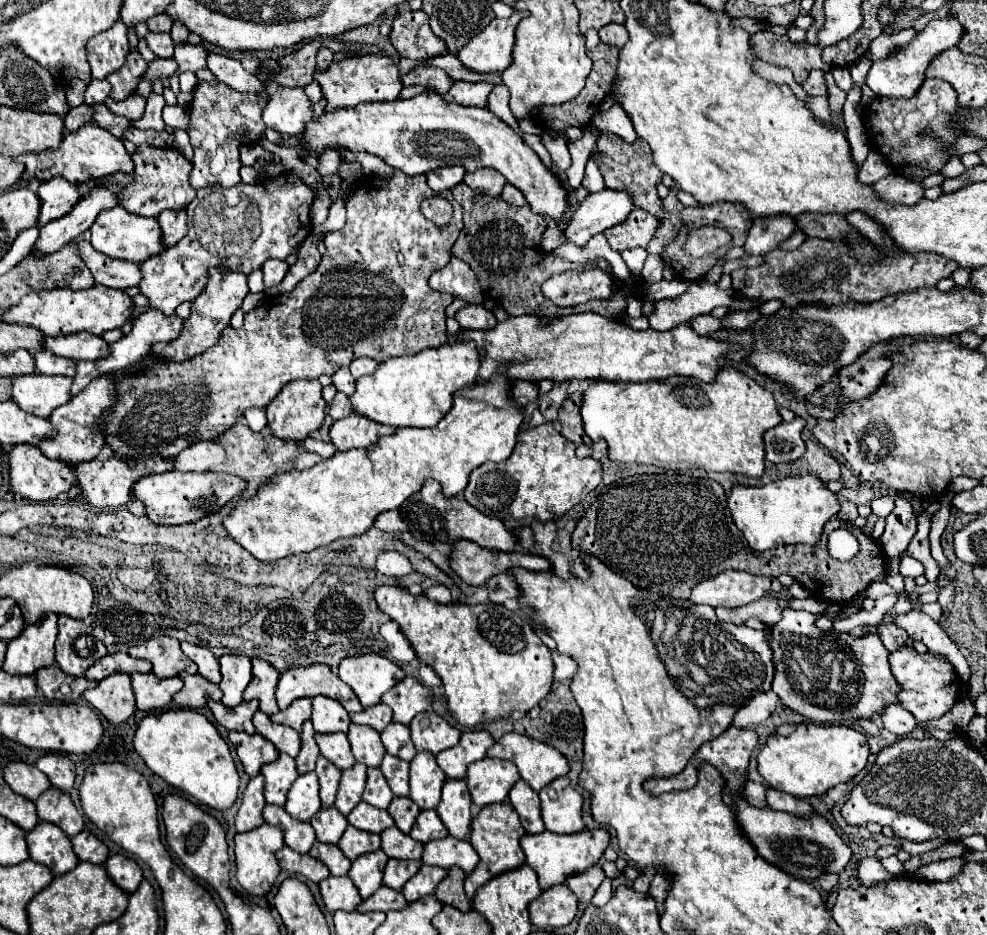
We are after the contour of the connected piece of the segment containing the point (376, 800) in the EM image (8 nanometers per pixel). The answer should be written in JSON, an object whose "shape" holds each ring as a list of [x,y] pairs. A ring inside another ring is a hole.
{"shape":[[[368,769],[368,781],[366,781],[362,801],[366,801],[368,805],[374,805],[378,809],[386,809],[392,799],[394,799],[394,793],[390,791],[382,771],[380,769]]]}

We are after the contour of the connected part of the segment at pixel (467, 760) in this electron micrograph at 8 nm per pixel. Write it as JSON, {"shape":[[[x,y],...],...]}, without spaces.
{"shape":[[[466,731],[460,743],[452,749],[440,751],[436,755],[436,761],[448,779],[464,779],[468,765],[484,759],[492,743],[494,739],[486,731]]]}

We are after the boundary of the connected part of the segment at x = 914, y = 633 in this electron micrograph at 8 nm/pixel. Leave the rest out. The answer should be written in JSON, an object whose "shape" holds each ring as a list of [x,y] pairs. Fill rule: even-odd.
{"shape":[[[908,611],[902,615],[894,615],[892,621],[902,627],[910,637],[914,637],[916,641],[922,641],[931,652],[939,653],[951,661],[957,672],[959,679],[963,683],[968,683],[970,679],[970,668],[965,657],[960,653],[958,647],[950,640],[940,629],[940,625],[930,619],[928,615],[924,615],[922,611]]]}

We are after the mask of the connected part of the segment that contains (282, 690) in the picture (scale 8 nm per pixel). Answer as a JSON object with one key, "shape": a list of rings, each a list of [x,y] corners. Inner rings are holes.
{"shape":[[[320,663],[310,667],[288,669],[286,673],[282,673],[276,687],[276,701],[280,709],[286,709],[294,699],[300,699],[300,697],[312,699],[316,695],[324,695],[340,701],[342,707],[350,713],[362,711],[362,705],[356,699],[356,695],[350,691],[350,687],[342,683],[340,677],[332,673],[330,667]]]}

